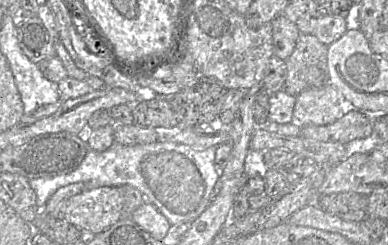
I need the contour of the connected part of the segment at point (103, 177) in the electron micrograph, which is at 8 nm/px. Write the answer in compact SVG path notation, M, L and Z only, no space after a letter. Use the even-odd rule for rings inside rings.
M156 142L126 146L113 143L109 149L97 152L89 149L81 164L71 173L52 178L30 179L29 185L36 193L36 205L42 208L48 199L61 187L73 183L84 183L86 190L108 186L118 187L130 185L141 192L147 202L168 220L172 228L183 229L191 224L210 204L219 190L219 169L215 165L217 146L196 150L184 144L173 142Z

